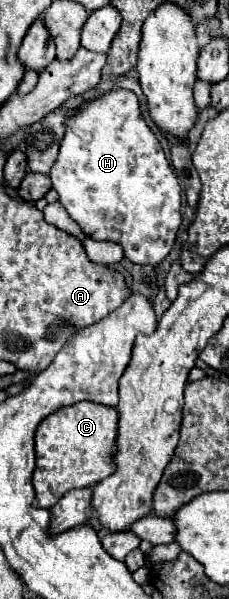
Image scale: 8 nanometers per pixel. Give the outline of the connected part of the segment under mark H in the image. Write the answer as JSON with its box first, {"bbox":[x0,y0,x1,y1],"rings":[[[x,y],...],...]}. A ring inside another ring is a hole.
{"bbox":[49,90,181,266],"rings":[[[113,90],[97,100],[85,102],[81,112],[67,120],[65,138],[49,176],[53,188],[59,192],[59,202],[89,238],[119,244],[125,258],[133,264],[159,266],[171,252],[181,226],[181,186],[159,140],[141,118],[139,102],[133,92]]]}

